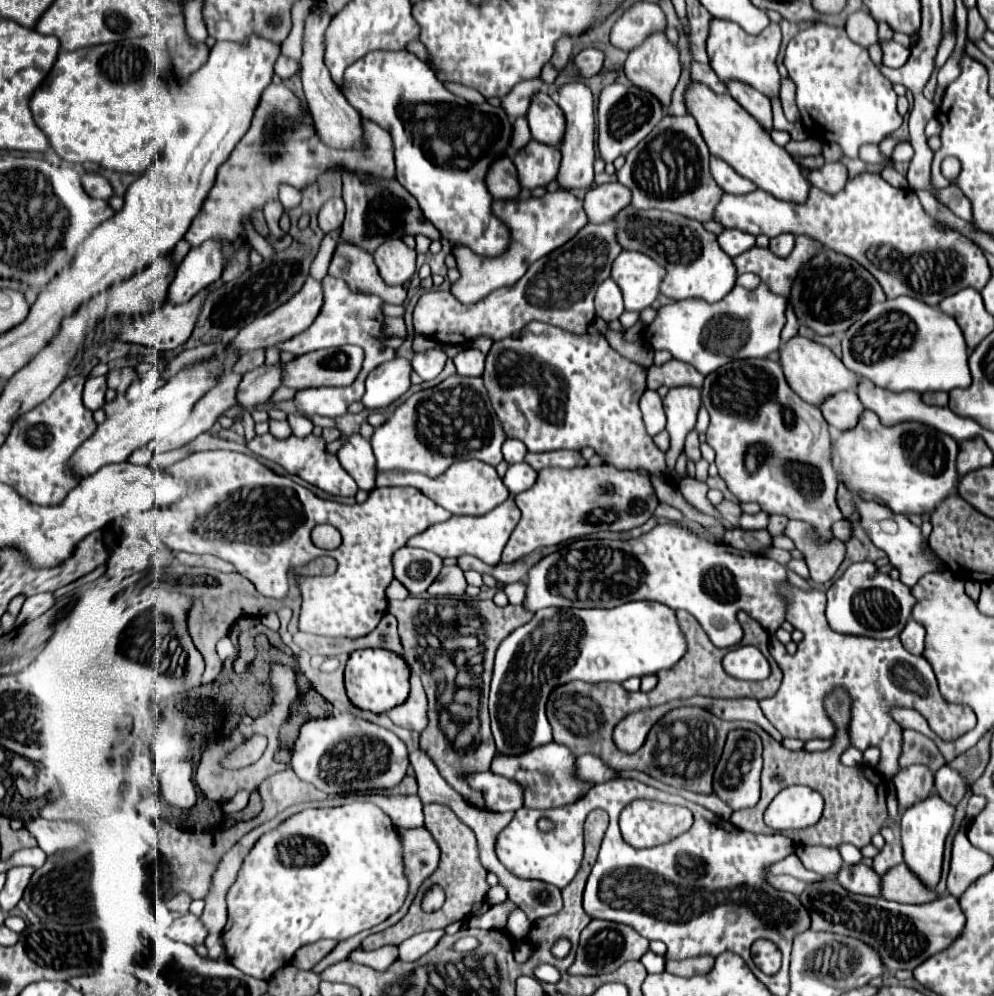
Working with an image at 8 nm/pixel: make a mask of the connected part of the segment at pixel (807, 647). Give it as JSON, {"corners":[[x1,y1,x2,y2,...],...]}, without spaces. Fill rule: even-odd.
{"corners":[[783,581,783,583,777,585,777,591,779,591,779,595,783,591,781,597,787,601,785,619,795,629,799,629,803,633,803,641,797,645,797,653,795,655,775,657,775,661,779,663,779,667,783,671,783,683,781,683,779,691,775,693,775,697,759,701,765,717,777,727,777,731,783,737,795,737,795,739,801,739,801,741,809,741,809,739,833,739,835,725,825,715,823,697,835,685,845,685,845,689,853,697,853,717,851,717,851,725,849,725,853,747,857,747,861,751,865,751,867,747,879,747,881,749,881,765,877,767,877,771,883,777,887,777,887,779,899,769,897,759,899,759,899,753,901,753,901,727,891,719,889,705,903,705,903,707,917,709,919,713,923,713,923,717,929,721,929,725,933,725,933,731,941,739,945,739,945,741,959,739,961,735,965,735,967,731,971,731,975,727,977,717,973,715,973,709,969,705,959,705,959,703,945,701,941,697,941,691,937,687,937,679,935,679,935,673,933,673,929,661,923,655,913,655,913,653,905,651,905,647,901,645,899,637,893,637,893,639,871,639,871,637,843,635,843,633,833,631,829,627,827,619,825,619,827,595,819,587,801,589,801,587,797,587,797,585,789,583,789,581]]}

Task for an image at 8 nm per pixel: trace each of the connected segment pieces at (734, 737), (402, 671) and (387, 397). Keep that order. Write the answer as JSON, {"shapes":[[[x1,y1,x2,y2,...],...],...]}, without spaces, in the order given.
{"shapes":[[[733,729,727,737,725,751,717,763,715,775,713,775,713,793,727,803,733,811,739,809,751,809,759,801,759,775,761,775,761,759,763,747,757,733,747,729]],[[385,649,353,651,345,667,345,687,347,697,355,707,381,715,409,699,409,667,401,657]],[[395,357,377,369,373,369,365,381,365,395,361,403,367,409,381,409,391,405,395,399,399,399,407,389,411,387,409,375,411,375,411,363,407,359]]]}

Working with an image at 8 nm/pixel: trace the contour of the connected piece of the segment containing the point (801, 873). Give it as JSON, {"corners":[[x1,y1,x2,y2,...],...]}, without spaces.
{"corners":[[791,853,785,861,781,861,781,863,775,863,771,869,771,875,779,875,779,873,789,873,789,875,793,875,793,877,799,877,799,879,803,879,805,881,805,875,807,875,807,869,803,867,803,863,799,861,799,857,795,855,795,853]]}

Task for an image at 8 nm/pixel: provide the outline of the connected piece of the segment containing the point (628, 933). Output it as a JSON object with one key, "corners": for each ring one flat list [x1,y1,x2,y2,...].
{"corners":[[593,919,581,933,581,943,577,949,577,959,571,965,573,973,577,975,597,975,597,973,611,973,619,969,625,961,641,959,649,951,649,941,641,937,633,927,613,923,613,921,599,921]]}

